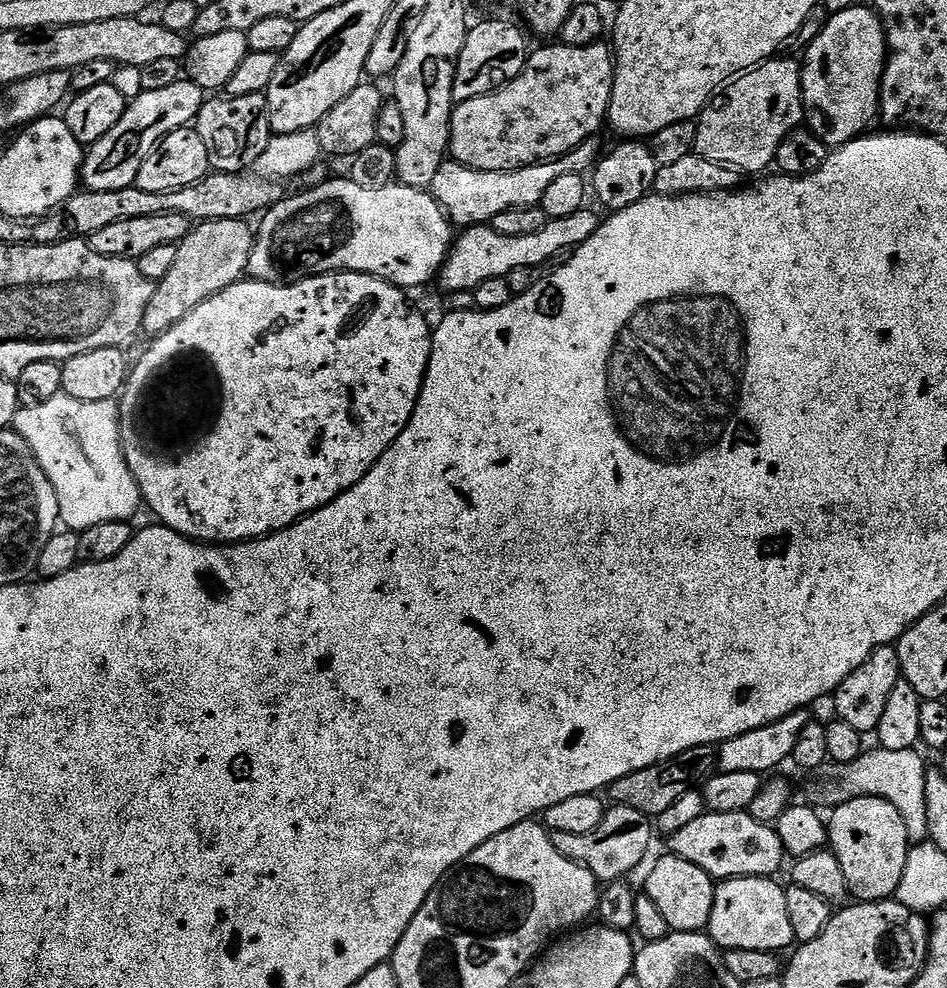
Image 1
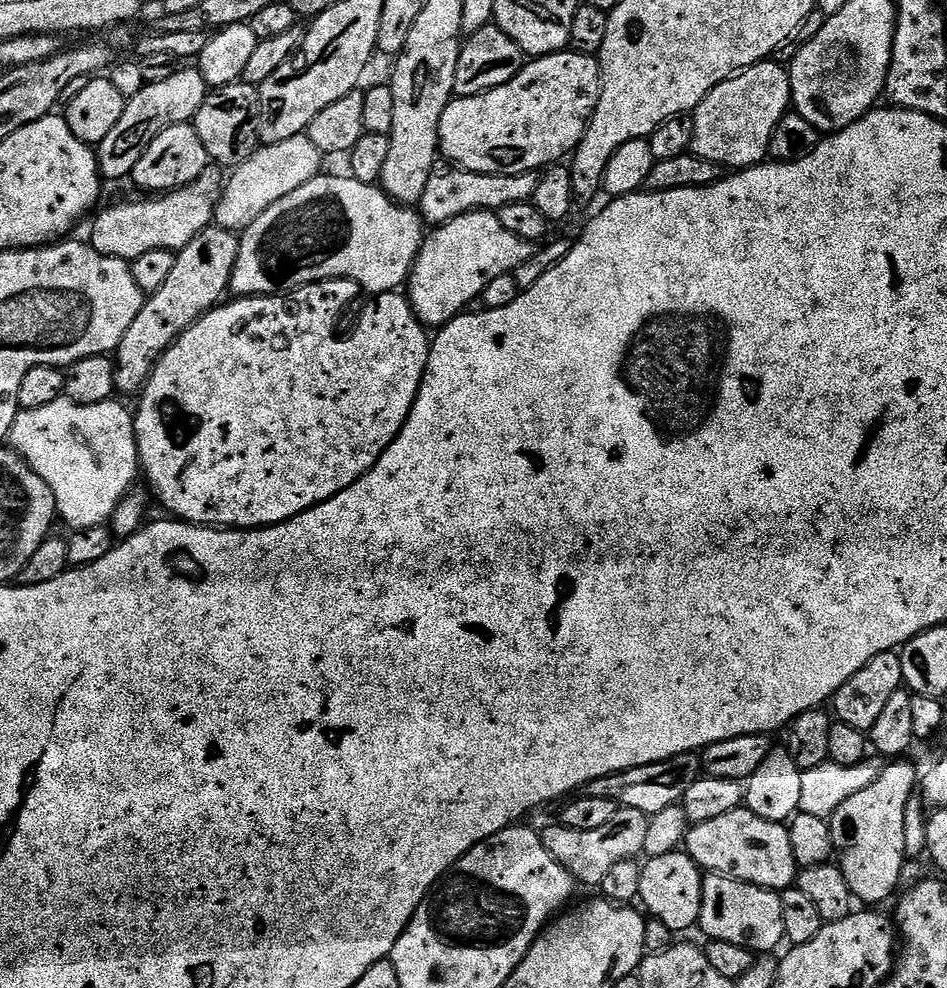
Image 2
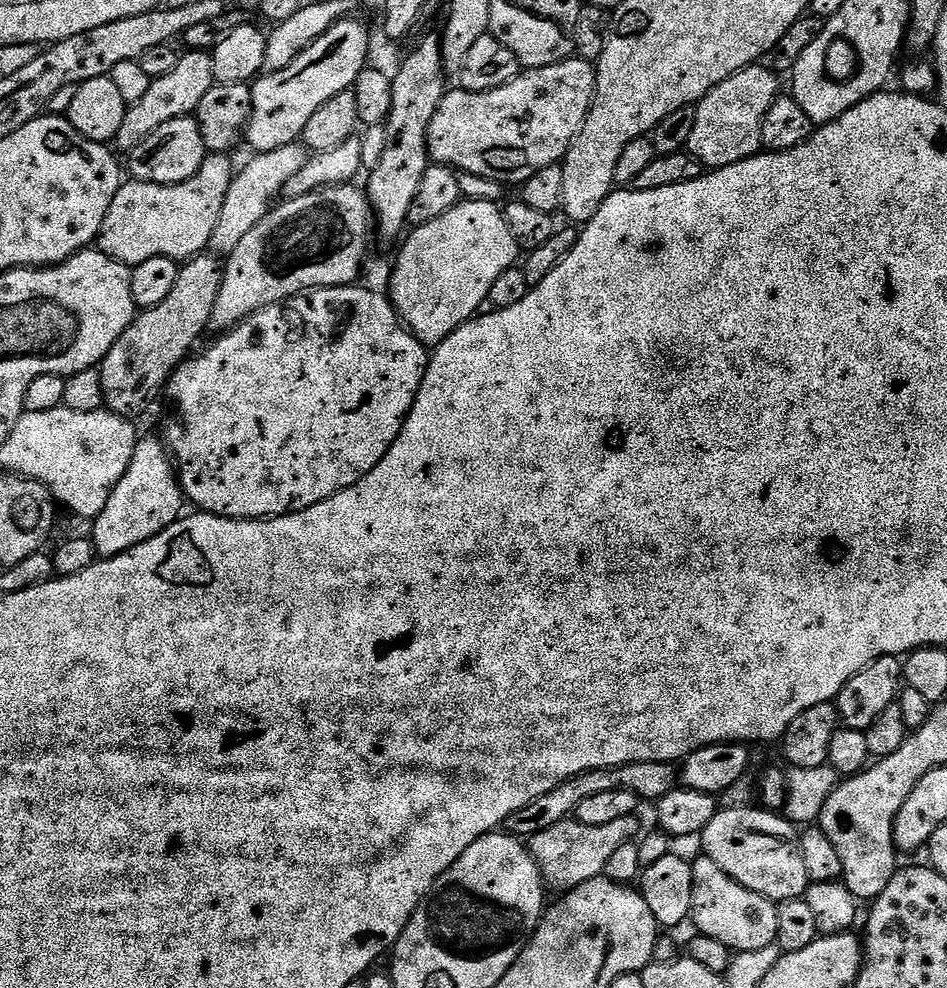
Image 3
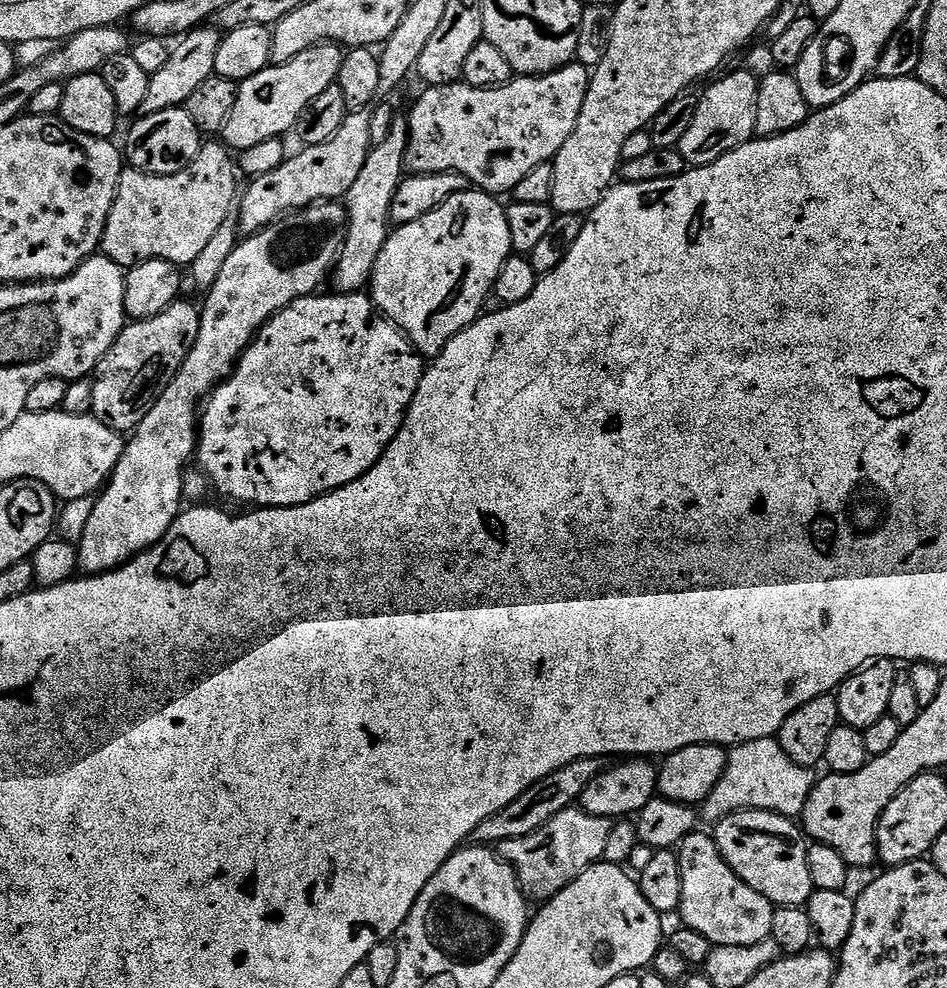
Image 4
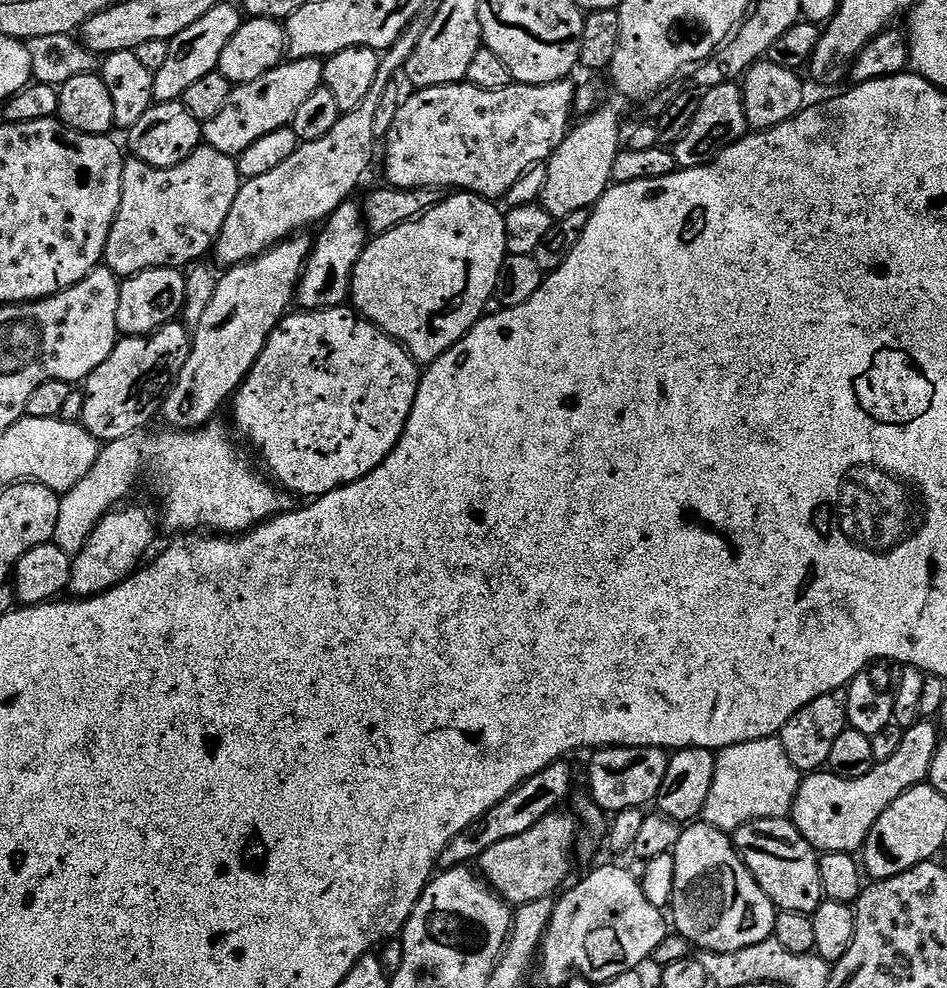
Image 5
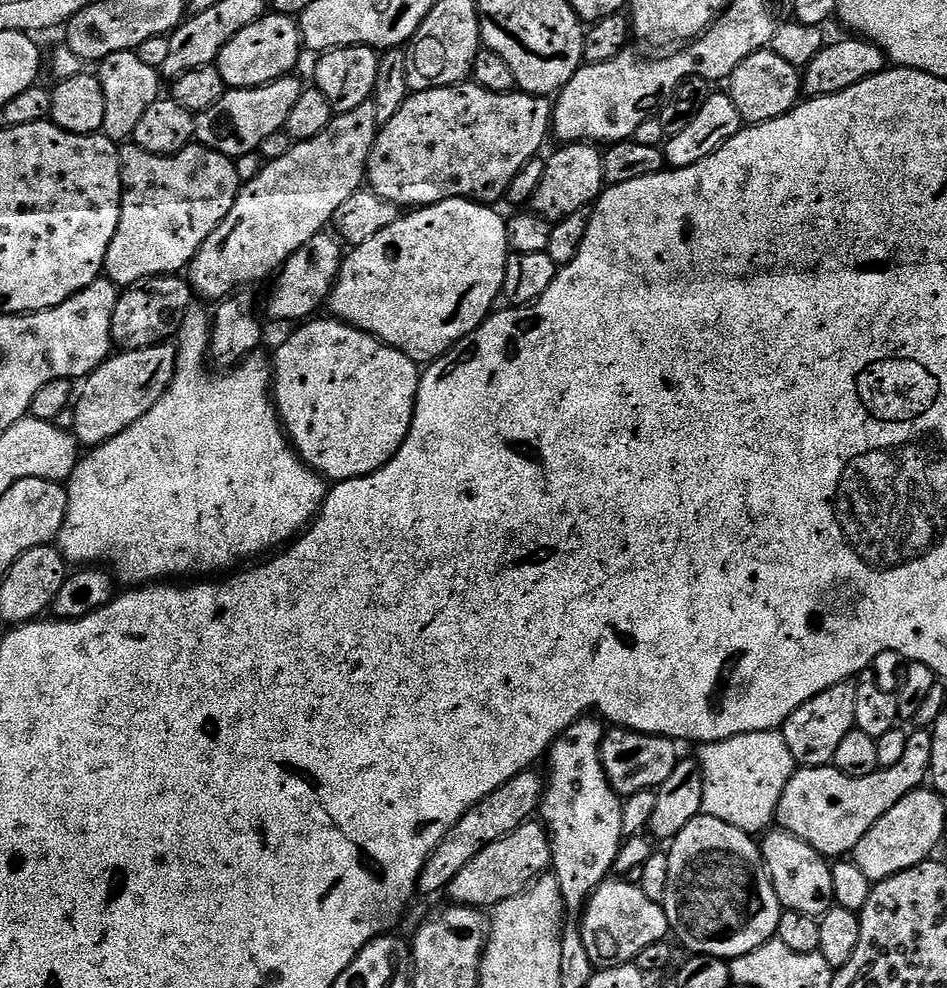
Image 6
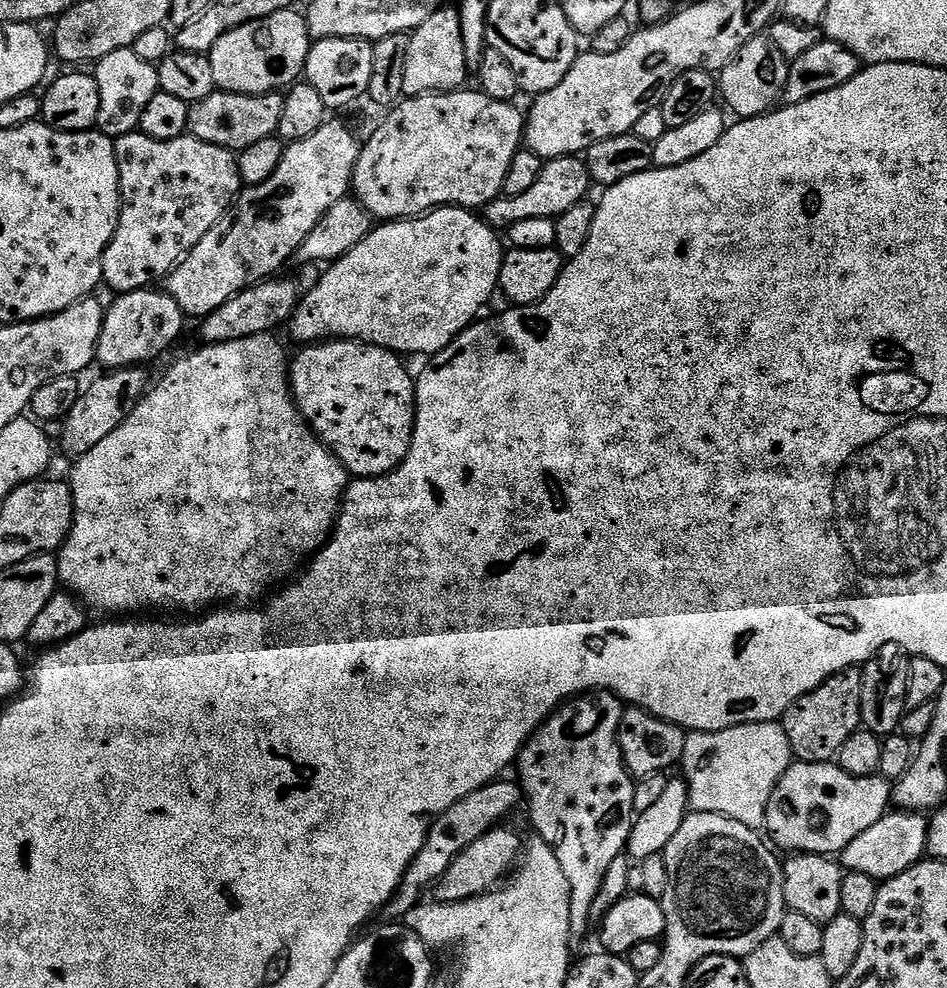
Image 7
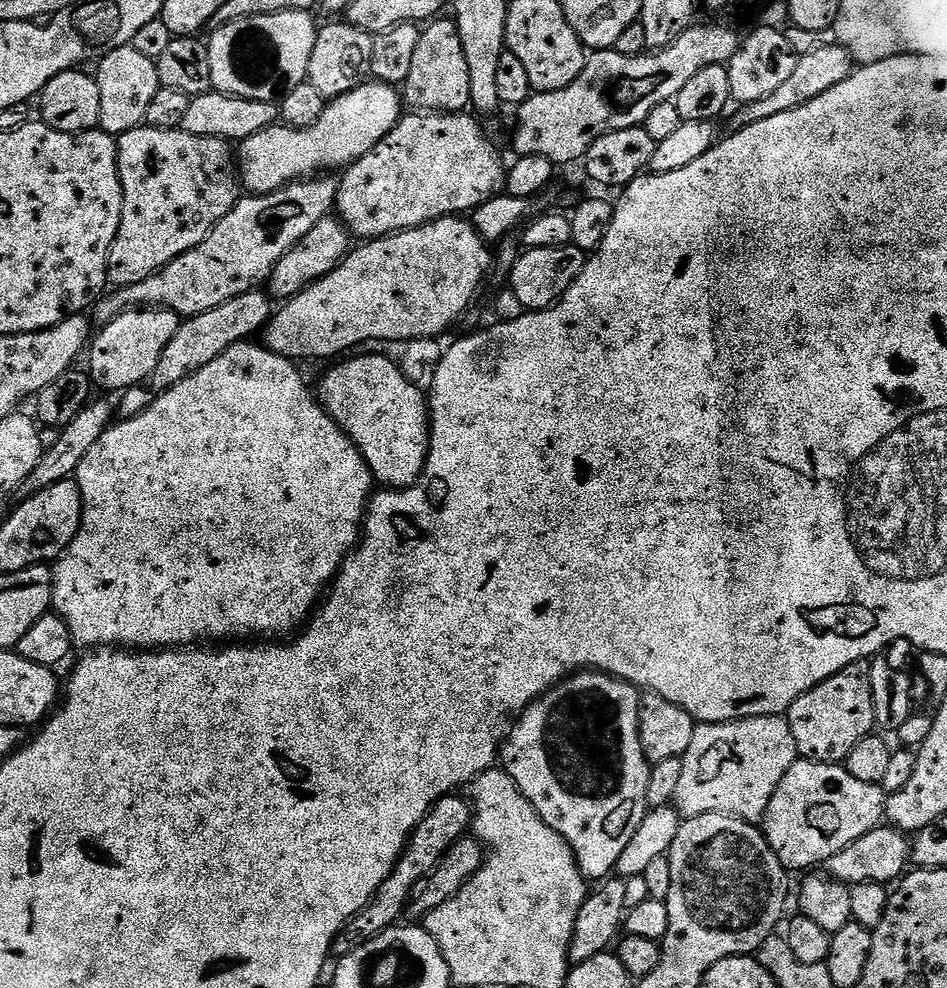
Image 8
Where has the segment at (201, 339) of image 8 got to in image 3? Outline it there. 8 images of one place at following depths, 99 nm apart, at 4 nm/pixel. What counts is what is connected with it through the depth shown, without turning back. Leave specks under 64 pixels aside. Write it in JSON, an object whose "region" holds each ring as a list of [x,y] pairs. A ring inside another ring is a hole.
{"region":[[[424,36],[416,44],[412,53],[403,57],[398,74],[392,80],[392,105],[384,124],[386,130],[386,150],[378,166],[368,173],[366,197],[374,217],[374,228],[384,240],[399,241],[409,227],[408,214],[414,194],[418,194],[418,185],[422,174],[430,166],[428,155],[428,123],[436,113],[436,107],[444,100],[446,65],[440,49],[440,36]]]}

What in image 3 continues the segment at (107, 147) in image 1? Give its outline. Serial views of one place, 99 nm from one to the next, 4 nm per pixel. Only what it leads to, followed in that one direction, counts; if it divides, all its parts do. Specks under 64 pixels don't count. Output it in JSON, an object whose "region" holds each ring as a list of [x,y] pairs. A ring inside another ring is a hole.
{"region":[[[204,50],[185,51],[168,74],[153,79],[146,94],[128,105],[126,118],[122,118],[122,130],[118,130],[114,141],[115,147],[124,154],[133,152],[147,136],[158,130],[158,126],[170,122],[170,118],[192,116],[202,102],[202,98],[206,98],[206,94],[215,83],[211,55]]]}

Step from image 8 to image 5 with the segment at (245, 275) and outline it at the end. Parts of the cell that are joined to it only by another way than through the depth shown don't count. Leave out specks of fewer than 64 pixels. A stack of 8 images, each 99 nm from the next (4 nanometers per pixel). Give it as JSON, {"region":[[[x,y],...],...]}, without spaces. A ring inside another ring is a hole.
{"region":[[[427,15],[417,16],[415,22],[400,36],[398,42],[392,44],[381,55],[378,75],[374,78],[374,87],[370,90],[370,94],[366,94],[366,102],[362,106],[358,106],[358,110],[343,113],[338,126],[334,126],[334,130],[330,130],[330,134],[326,134],[326,138],[322,138],[318,142],[296,146],[296,149],[281,164],[276,164],[273,168],[258,173],[253,180],[245,179],[241,183],[238,198],[234,198],[234,206],[230,206],[230,215],[226,217],[226,226],[222,226],[216,239],[214,257],[216,256],[217,265],[245,264],[247,260],[261,256],[263,252],[268,251],[281,240],[289,239],[297,230],[308,230],[311,224],[319,225],[327,220],[331,212],[338,210],[338,206],[353,195],[352,191],[359,186],[360,179],[367,174],[368,167],[372,164],[372,151],[378,144],[378,137],[374,134],[374,114],[378,110],[378,106],[382,106],[382,97],[386,94],[386,87],[395,81],[396,72],[401,73],[410,56],[414,54],[414,49],[418,46],[428,22]]]}

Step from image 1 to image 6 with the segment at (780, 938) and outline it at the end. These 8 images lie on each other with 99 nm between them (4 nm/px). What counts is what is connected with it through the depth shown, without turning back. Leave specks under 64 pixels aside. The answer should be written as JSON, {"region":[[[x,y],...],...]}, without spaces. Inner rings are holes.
{"region":[[[698,815],[695,816],[690,823],[687,824],[674,839],[670,841],[670,847],[667,849],[668,861],[670,862],[670,878],[666,882],[666,894],[662,901],[664,913],[668,919],[668,927],[671,935],[677,936],[682,943],[689,949],[689,953],[698,956],[718,956],[722,960],[731,962],[736,956],[742,954],[750,954],[750,950],[754,950],[758,946],[762,946],[768,940],[776,936],[778,930],[778,922],[780,921],[780,899],[772,885],[772,879],[768,876],[768,869],[764,867],[764,854],[759,843],[756,844],[751,835],[742,830],[738,830],[738,826],[730,826],[730,822],[722,822],[722,818],[714,818],[713,816]]]}

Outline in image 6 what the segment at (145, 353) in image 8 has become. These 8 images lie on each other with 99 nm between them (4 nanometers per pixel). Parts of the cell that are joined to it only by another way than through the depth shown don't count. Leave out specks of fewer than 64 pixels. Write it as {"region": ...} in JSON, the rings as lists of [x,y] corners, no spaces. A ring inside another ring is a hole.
{"region":[[[179,275],[155,276],[139,286],[121,291],[112,319],[113,345],[120,350],[138,350],[171,341],[179,333],[186,310],[193,303],[194,293],[189,281]]]}

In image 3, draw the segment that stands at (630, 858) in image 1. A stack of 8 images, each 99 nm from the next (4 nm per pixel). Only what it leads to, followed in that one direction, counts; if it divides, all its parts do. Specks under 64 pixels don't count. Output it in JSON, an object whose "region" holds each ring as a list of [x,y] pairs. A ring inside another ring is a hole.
{"region":[[[627,816],[606,822],[606,826],[586,826],[575,818],[569,818],[550,826],[550,830],[542,830],[527,837],[526,847],[540,868],[540,876],[545,885],[551,891],[553,888],[556,894],[563,894],[582,886],[582,882],[590,882],[604,875],[606,862],[614,854],[614,850],[637,839],[636,831],[640,828],[638,821],[636,816]]]}

